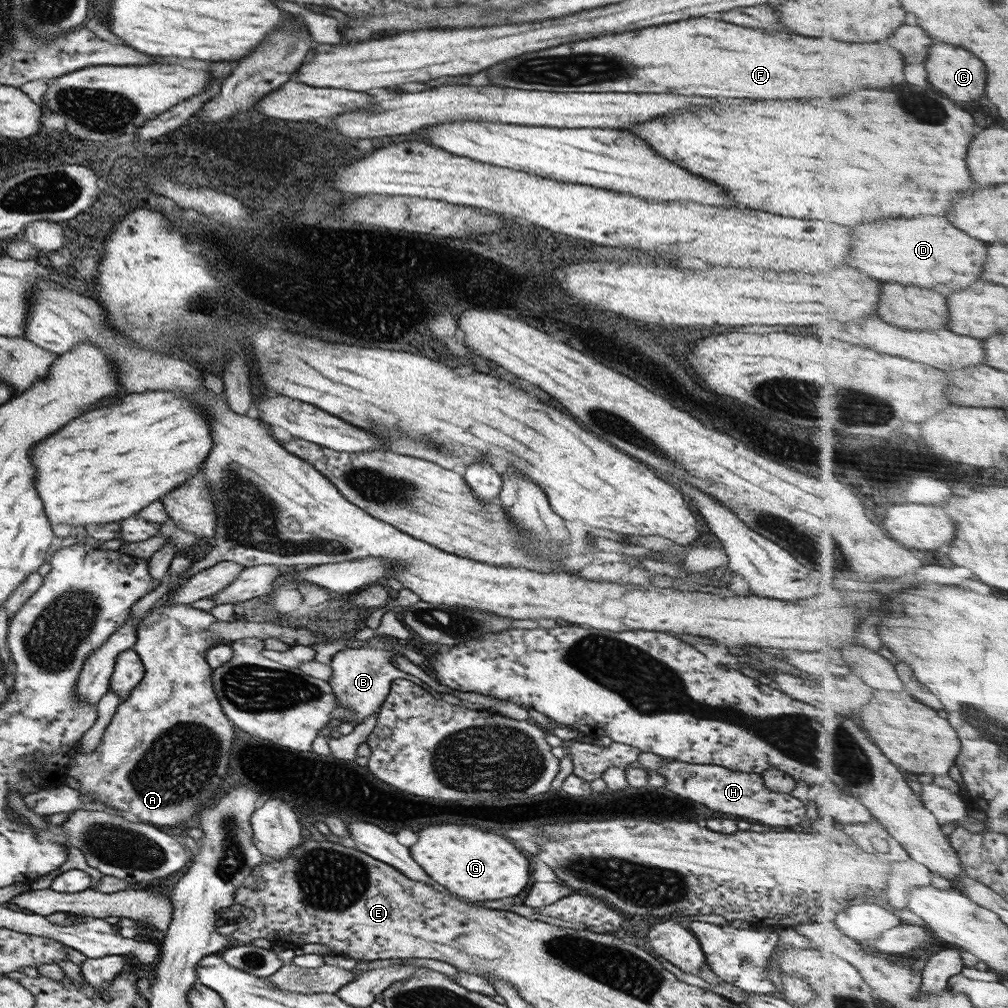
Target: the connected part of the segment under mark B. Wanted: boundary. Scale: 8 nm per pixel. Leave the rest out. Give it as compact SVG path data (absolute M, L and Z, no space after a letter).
M385 634L373 636L361 648L344 648L331 657L329 665L332 675L327 679L327 682L335 695L335 702L337 702L335 708L349 710L354 718L351 722L354 726L366 716L378 712L389 692L392 680L409 677L407 673L399 671L391 663L393 654L399 654L395 648L391 647L391 641L394 640Z

